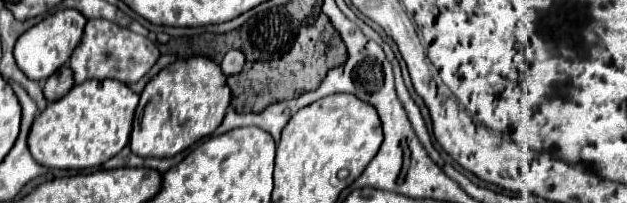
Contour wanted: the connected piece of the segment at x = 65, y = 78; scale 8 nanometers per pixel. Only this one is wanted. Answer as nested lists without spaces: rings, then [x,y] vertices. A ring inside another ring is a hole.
[[[65,65],[65,67],[61,67],[57,73],[53,73],[53,75],[47,79],[47,83],[45,83],[45,87],[43,87],[43,93],[45,93],[47,101],[57,101],[57,99],[61,99],[65,93],[69,93],[73,85],[75,85],[73,73],[71,73],[71,69]]]

